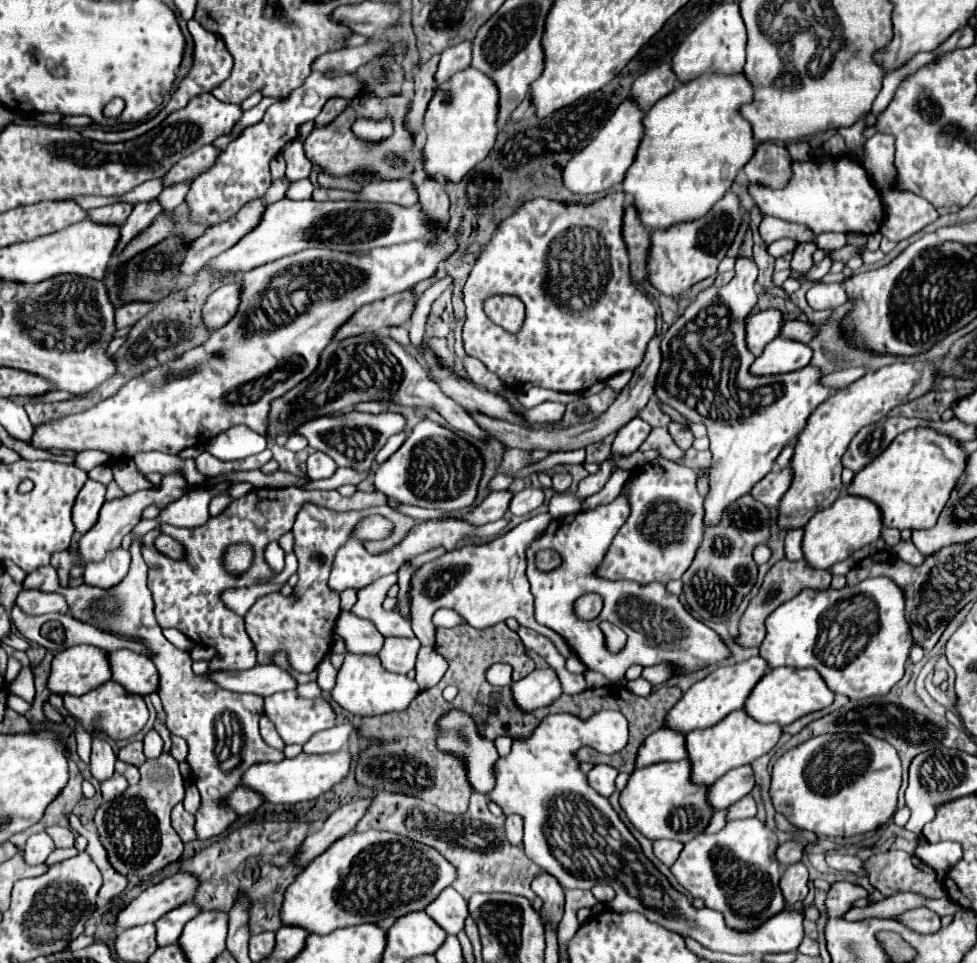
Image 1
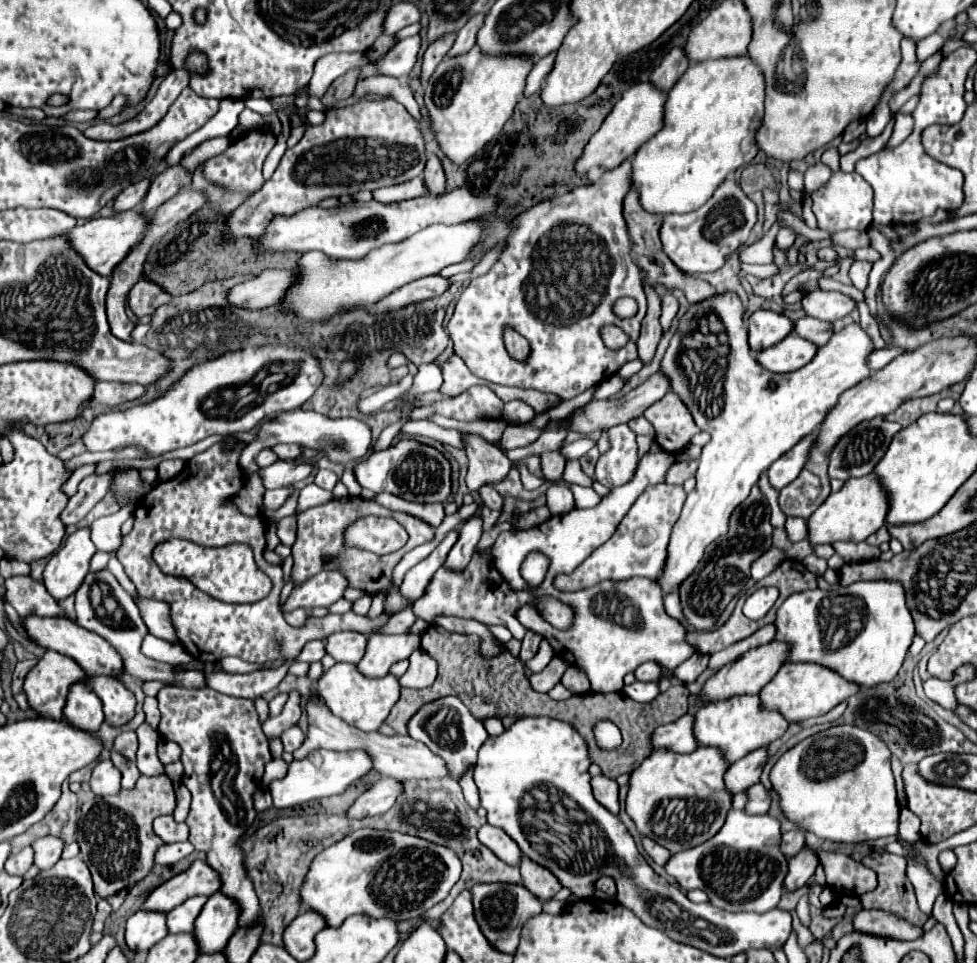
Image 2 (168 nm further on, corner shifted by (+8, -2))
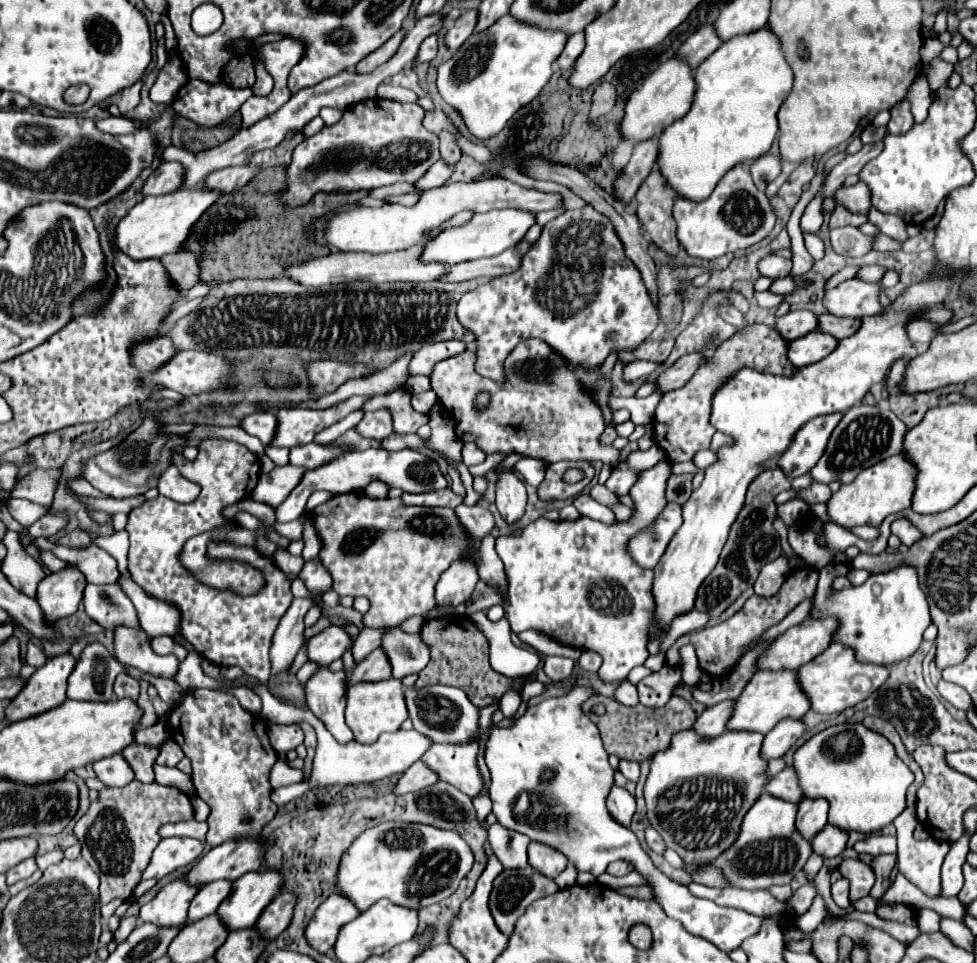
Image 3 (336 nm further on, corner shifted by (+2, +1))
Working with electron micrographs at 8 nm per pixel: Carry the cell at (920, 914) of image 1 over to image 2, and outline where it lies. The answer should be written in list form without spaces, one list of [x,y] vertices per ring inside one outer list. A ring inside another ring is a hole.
[[[862,909],[860,913],[856,913],[854,929],[864,931],[864,933],[882,935],[882,937],[898,937],[904,941],[918,939],[924,933],[922,927],[912,925],[910,921],[898,917],[896,913],[880,911],[880,909]]]

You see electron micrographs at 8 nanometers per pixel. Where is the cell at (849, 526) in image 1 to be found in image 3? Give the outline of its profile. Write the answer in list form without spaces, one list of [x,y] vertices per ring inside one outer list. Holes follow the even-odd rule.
[[[904,452],[890,456],[856,476],[852,484],[840,486],[840,490],[828,502],[828,514],[834,524],[844,528],[854,526],[880,526],[888,514],[902,512],[912,506],[912,494],[916,486],[918,468],[904,456]]]

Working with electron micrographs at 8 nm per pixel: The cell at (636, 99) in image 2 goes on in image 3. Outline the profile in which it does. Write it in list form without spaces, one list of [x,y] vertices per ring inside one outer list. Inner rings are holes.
[[[672,56],[664,64],[660,64],[646,80],[644,84],[634,90],[626,102],[626,114],[622,120],[622,134],[628,140],[648,140],[652,136],[662,134],[672,122],[676,122],[680,116],[684,116],[694,100],[696,82],[694,82],[694,70],[690,64],[678,56]]]

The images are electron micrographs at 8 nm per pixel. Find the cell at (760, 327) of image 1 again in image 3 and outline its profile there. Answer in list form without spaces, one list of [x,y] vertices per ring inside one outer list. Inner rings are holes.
[[[794,310],[794,312],[788,312],[782,318],[776,318],[774,328],[786,340],[796,340],[796,338],[816,330],[818,328],[818,318],[812,312],[808,312],[808,310]]]

